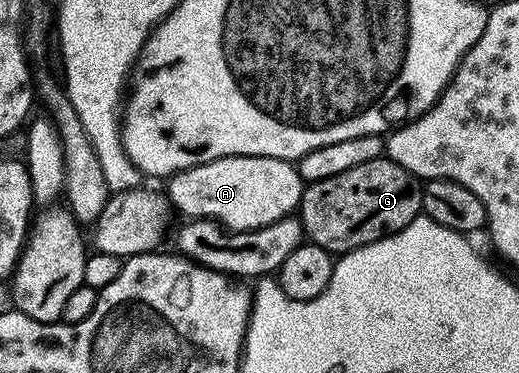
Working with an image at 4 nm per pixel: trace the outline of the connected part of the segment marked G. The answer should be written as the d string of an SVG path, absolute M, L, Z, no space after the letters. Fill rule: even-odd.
M389 158L364 162L364 166L352 166L352 170L344 170L344 174L332 174L332 178L309 181L302 189L300 205L305 239L331 254L345 254L383 240L385 236L404 230L404 226L411 224L423 211L422 191L423 185L419 177L413 176L408 170L404 170L404 166L392 162Z

